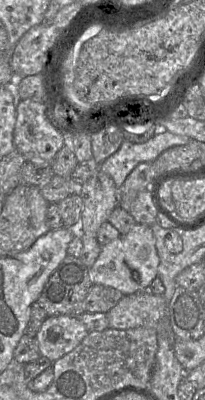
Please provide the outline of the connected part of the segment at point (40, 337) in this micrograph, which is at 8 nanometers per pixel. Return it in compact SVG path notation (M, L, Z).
M48 316L36 335L41 356L56 361L76 348L89 334L78 316Z

